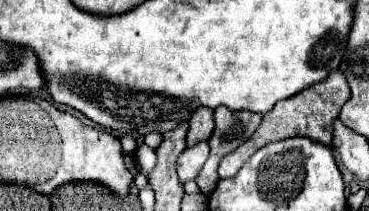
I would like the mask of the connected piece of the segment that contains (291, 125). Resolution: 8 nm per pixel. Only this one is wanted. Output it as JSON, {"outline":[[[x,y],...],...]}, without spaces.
{"outline":[[[333,71],[327,75],[327,79],[303,89],[301,93],[285,99],[285,101],[279,101],[269,113],[263,115],[263,121],[261,125],[257,127],[257,131],[253,133],[253,137],[249,141],[245,141],[241,147],[237,147],[233,153],[225,155],[219,163],[219,177],[221,179],[229,179],[229,177],[235,177],[237,171],[241,169],[241,165],[263,145],[271,143],[271,141],[279,141],[279,139],[287,139],[287,137],[309,137],[311,141],[317,141],[317,143],[325,143],[329,145],[331,143],[331,131],[333,131],[333,121],[339,117],[339,111],[341,107],[349,101],[351,97],[351,89],[347,85],[347,79],[341,71]]]}

